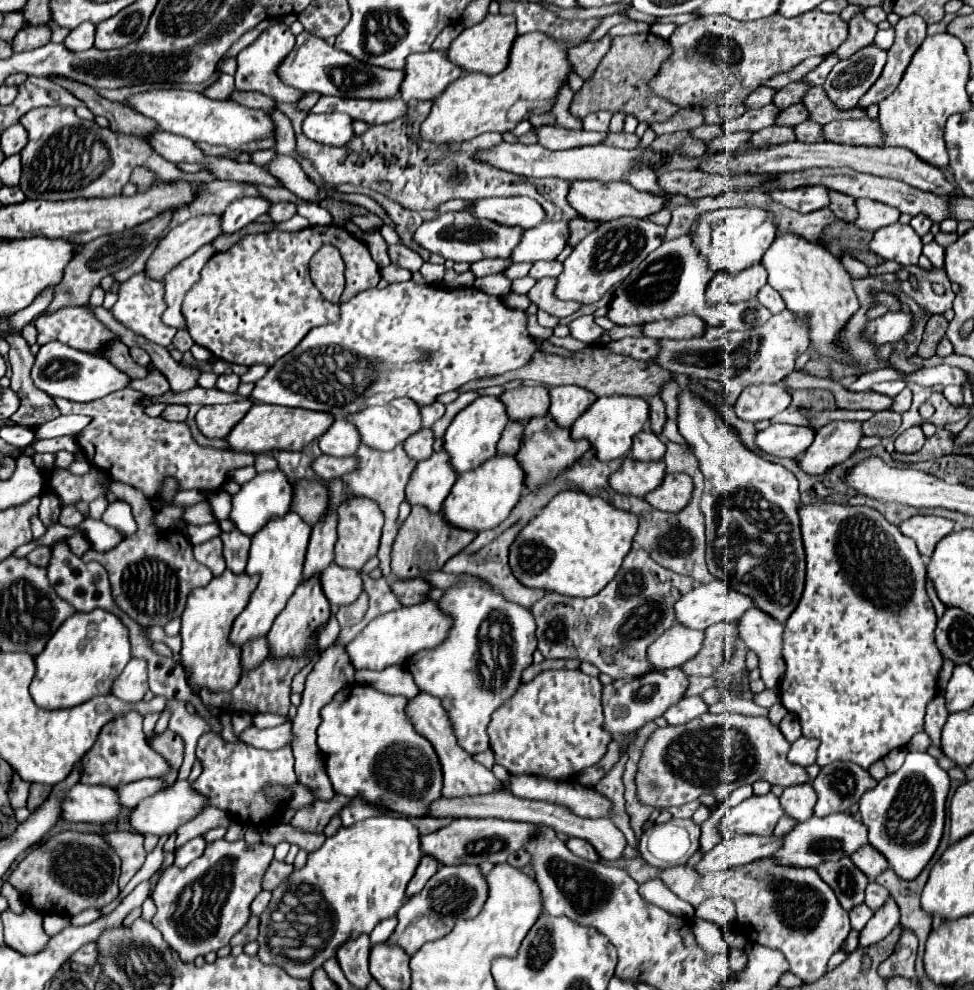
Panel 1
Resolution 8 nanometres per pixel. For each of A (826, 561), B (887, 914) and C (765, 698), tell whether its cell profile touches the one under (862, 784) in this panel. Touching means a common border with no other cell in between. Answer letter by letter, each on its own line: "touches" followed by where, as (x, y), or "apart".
A: touches (846, 760)
B: apart
C: apart

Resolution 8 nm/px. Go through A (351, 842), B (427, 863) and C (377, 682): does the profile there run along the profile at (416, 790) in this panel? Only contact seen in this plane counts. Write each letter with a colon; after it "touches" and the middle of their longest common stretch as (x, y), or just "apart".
A: touches (403, 814)
B: apart
C: touches (381, 691)

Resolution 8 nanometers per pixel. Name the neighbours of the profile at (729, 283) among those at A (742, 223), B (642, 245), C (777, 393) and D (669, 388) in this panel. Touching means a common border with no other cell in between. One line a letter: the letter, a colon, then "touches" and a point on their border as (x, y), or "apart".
A: touches (739, 272)
B: apart
C: apart
D: apart

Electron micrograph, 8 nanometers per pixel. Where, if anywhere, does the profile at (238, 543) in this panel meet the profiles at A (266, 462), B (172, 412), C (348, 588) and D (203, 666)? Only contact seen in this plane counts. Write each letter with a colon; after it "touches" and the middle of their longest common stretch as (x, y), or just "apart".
A: apart
B: apart
C: apart
D: touches (233, 572)

